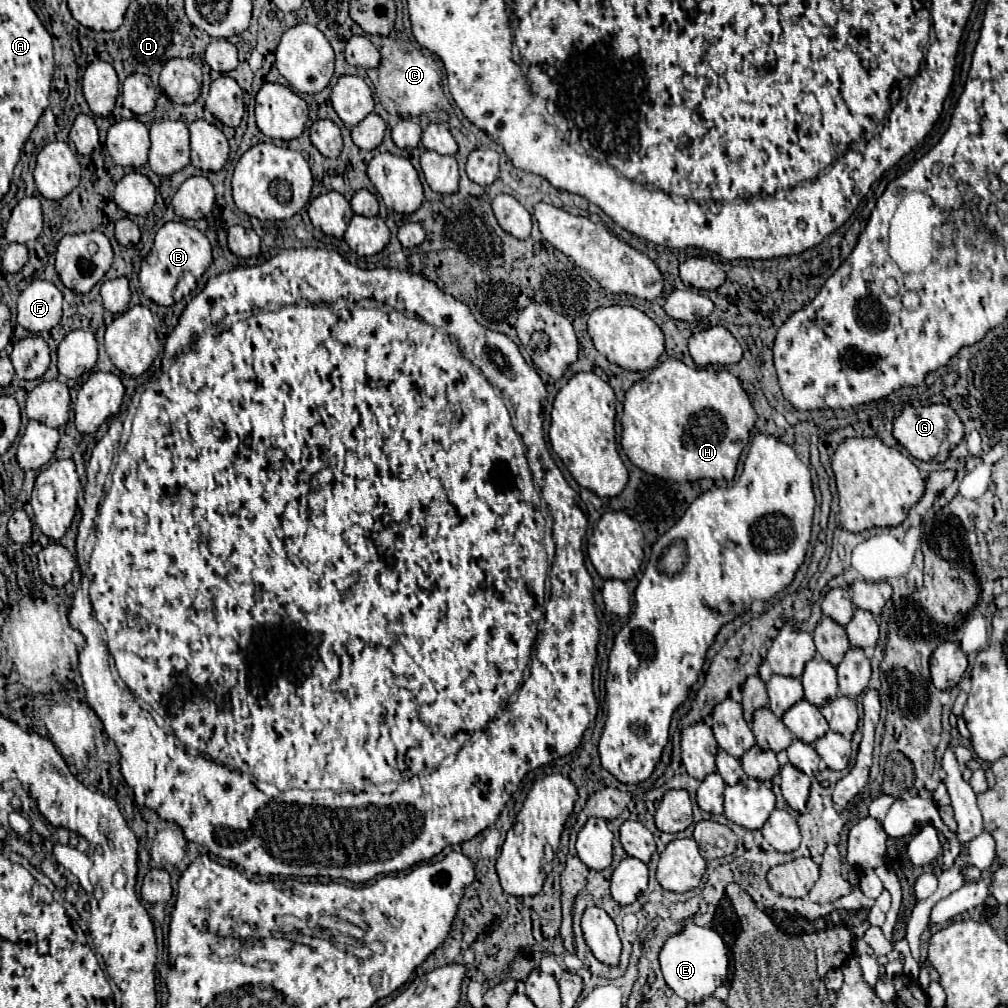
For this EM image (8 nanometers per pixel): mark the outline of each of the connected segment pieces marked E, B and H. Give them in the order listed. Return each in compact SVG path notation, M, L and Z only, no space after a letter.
M688 923L682 931L668 935L658 959L668 987L688 1003L700 1003L704 997L710 997L728 975L728 949L722 937L714 929L694 923Z
M168 221L158 229L154 247L142 261L140 289L148 299L158 305L174 305L196 287L196 281L208 269L210 263L212 249L206 235L202 235L196 227L188 227L182 221Z
M666 359L626 391L620 445L632 465L660 479L732 481L756 419L746 391L730 371L688 367L680 359Z

